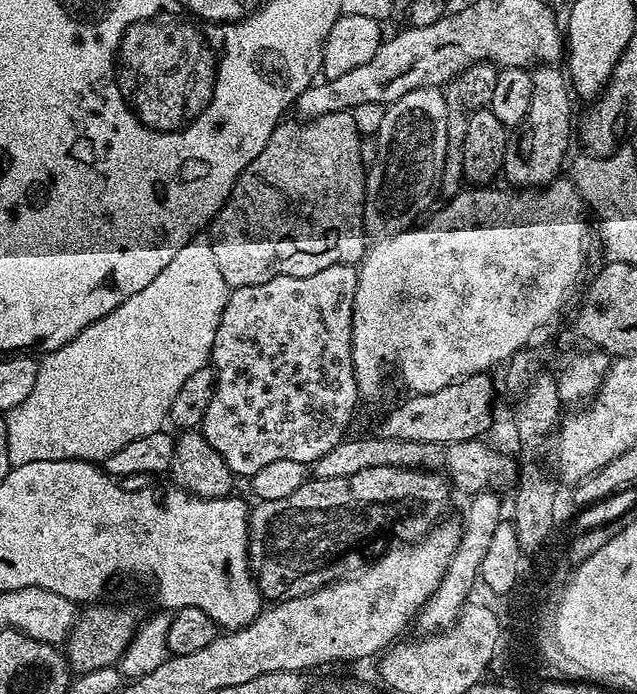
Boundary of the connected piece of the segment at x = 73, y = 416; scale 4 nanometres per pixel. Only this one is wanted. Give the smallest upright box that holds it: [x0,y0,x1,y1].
[3,234,229,468]

